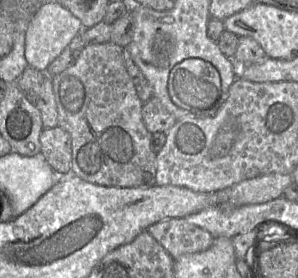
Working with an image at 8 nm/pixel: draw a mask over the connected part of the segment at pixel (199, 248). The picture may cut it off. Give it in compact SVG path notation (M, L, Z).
M185 218L160 221L148 227L147 232L173 259L205 251L214 241L211 233L188 223Z

